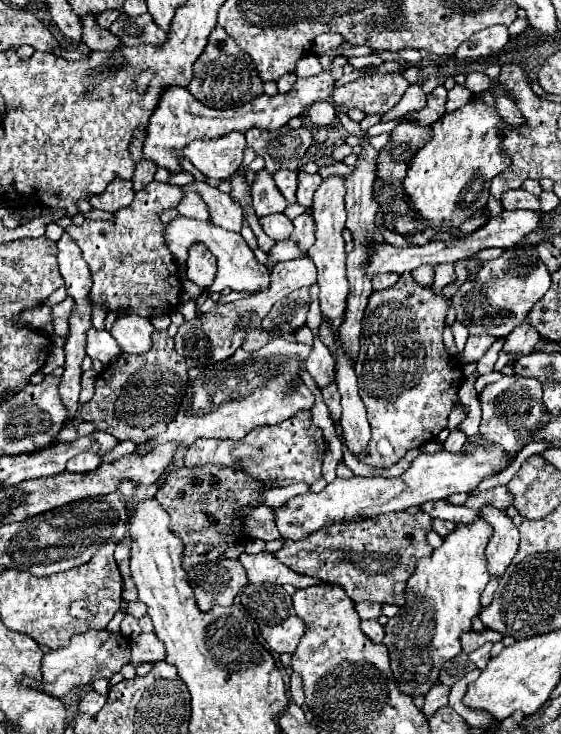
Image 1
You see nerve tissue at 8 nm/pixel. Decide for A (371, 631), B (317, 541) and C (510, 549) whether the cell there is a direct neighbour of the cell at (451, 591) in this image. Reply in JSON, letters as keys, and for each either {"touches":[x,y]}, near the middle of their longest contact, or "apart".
{"A":{"touches":[384,634]},"B":{"touches":[413,573]},"C":{"touches":[487,544]}}

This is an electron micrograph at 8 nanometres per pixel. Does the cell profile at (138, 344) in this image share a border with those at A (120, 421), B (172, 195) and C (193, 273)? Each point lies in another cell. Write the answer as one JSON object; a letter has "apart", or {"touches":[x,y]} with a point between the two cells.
{"A":{"touches":[142,353]},"B":{"touches":[136,314]},"C":"apart"}

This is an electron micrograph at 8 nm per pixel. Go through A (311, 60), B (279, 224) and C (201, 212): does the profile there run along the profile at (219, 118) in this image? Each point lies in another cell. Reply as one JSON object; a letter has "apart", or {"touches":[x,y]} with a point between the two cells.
{"A":{"touches":[309,77]},"B":"apart","C":"apart"}

